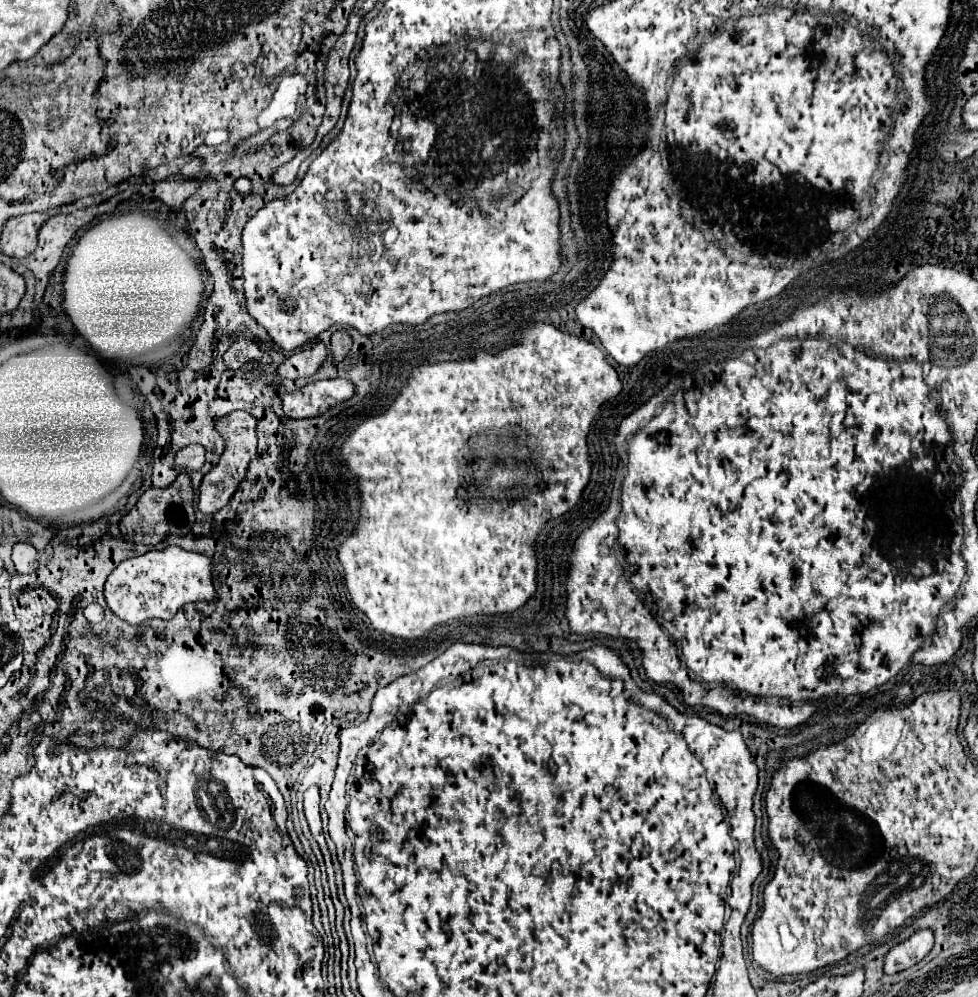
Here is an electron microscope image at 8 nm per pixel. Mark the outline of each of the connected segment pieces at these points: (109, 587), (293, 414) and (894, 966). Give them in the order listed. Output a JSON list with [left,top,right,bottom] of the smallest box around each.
[[105,546,215,624],[283,378,355,418],[885,928,933,974]]

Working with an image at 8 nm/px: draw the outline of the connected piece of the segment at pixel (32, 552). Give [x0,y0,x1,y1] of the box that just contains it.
[13,542,37,574]

